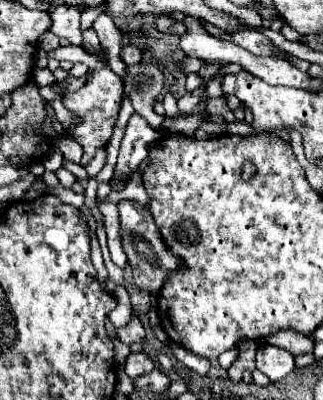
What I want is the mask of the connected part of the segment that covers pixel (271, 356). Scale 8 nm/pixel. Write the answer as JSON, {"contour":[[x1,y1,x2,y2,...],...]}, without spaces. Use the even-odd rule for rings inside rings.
{"contour":[[264,344,262,350,258,350,256,368,264,372,272,382,276,382,294,370,294,356,288,350,282,350,272,344]]}

